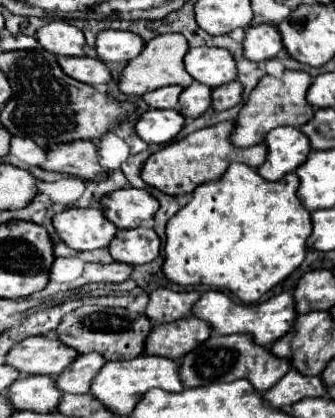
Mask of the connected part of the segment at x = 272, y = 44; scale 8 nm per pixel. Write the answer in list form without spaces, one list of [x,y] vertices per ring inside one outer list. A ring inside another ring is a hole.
[[[269,23],[249,27],[243,47],[245,47],[245,57],[251,61],[273,59],[283,49],[283,39],[279,37],[279,27],[269,25]]]

